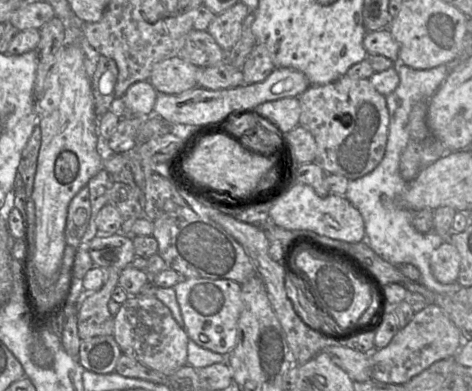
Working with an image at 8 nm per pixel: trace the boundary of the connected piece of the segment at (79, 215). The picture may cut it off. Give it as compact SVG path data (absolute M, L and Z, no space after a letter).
M84 186L70 201L65 226L65 242L77 248L87 229L91 216L90 192Z

